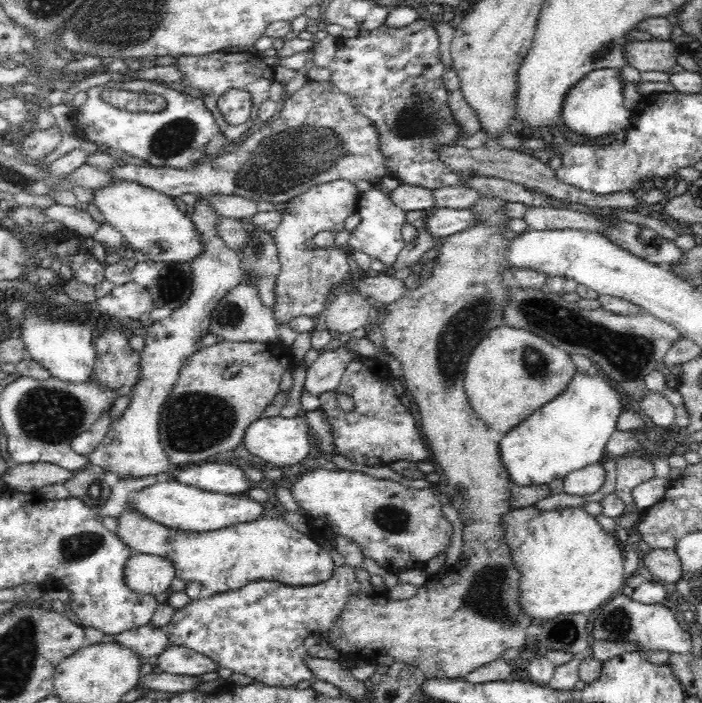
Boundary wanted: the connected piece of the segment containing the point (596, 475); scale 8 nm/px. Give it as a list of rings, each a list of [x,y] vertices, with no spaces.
[[[596,462],[566,475],[563,478],[564,493],[582,497],[601,490],[606,480],[606,470],[604,470],[602,463]]]

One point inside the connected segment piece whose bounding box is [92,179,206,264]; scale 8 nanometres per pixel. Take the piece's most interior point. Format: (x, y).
(149, 220)

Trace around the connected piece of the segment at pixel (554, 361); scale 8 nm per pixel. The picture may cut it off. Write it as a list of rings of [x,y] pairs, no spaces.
[[[498,325],[491,328],[469,356],[465,370],[465,393],[475,416],[482,421],[496,437],[514,431],[528,416],[543,404],[558,396],[573,377],[575,365],[570,354],[554,346],[544,337],[538,336],[523,328],[510,325]]]

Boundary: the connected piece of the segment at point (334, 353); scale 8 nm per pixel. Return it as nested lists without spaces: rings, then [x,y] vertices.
[[[344,341],[344,346],[324,351],[321,350],[312,365],[307,368],[303,390],[312,396],[320,396],[324,392],[337,390],[343,372],[350,361],[356,360],[353,350]]]

